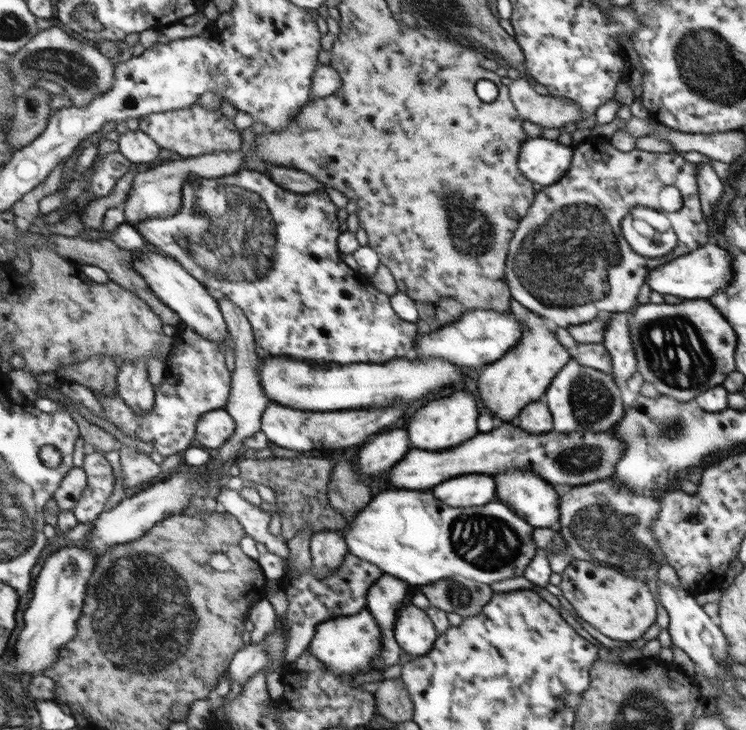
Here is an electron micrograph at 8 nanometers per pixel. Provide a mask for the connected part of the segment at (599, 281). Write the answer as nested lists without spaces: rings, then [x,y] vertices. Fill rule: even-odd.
[[[589,140],[572,146],[572,150],[574,156],[569,172],[566,172],[560,181],[540,189],[538,198],[534,197],[534,206],[530,207],[530,214],[526,213],[526,222],[522,222],[518,238],[512,238],[510,241],[508,266],[508,281],[514,300],[528,306],[536,314],[550,318],[556,326],[562,328],[596,320],[602,313],[622,313],[630,310],[630,306],[634,306],[636,302],[636,294],[644,282],[644,276],[649,276],[650,272],[653,272],[652,268],[666,264],[668,260],[674,260],[678,256],[684,256],[688,254],[688,250],[696,250],[708,242],[708,226],[702,216],[701,196],[698,196],[698,168],[696,164],[684,160],[680,153],[654,154],[637,149],[626,152],[617,150],[602,140],[596,140],[594,156],[592,142]],[[674,185],[682,193],[683,200],[683,206],[678,212],[670,212],[667,215],[677,234],[676,247],[672,252],[656,258],[634,252],[623,238],[622,219],[639,206],[657,209],[660,189]]]

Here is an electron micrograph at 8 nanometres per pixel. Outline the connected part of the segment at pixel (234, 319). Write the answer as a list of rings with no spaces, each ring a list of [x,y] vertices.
[[[220,300],[225,318],[230,326],[230,334],[232,334],[233,342],[236,344],[236,369],[233,373],[234,390],[230,397],[228,410],[238,422],[238,432],[232,437],[221,449],[219,449],[218,457],[220,464],[226,464],[230,458],[237,458],[240,450],[244,448],[245,440],[254,436],[258,431],[263,430],[263,416],[266,409],[270,406],[272,400],[268,397],[268,391],[264,389],[262,383],[262,356],[258,354],[258,343],[254,332],[253,324],[250,318],[246,316],[246,312],[232,300]]]

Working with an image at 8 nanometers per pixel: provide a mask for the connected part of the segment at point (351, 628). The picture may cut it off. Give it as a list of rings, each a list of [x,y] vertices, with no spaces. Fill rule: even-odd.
[[[364,608],[360,612],[339,616],[321,622],[307,649],[314,653],[334,674],[346,673],[355,676],[374,670],[372,662],[382,651],[381,631],[376,618]]]

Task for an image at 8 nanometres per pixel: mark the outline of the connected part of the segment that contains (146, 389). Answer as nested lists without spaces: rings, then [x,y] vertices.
[[[128,361],[122,366],[119,386],[120,394],[136,413],[148,413],[156,407],[157,391],[150,380],[148,361]]]

